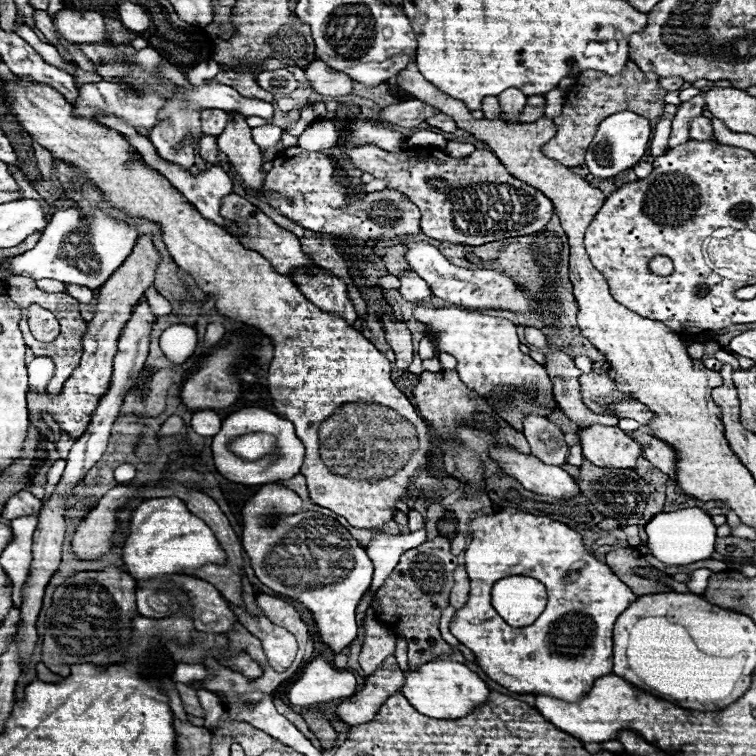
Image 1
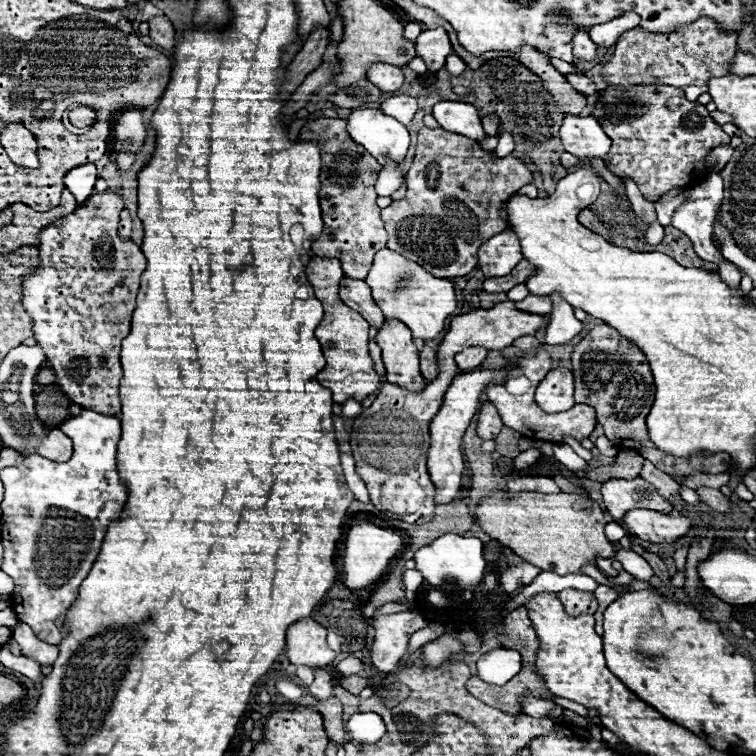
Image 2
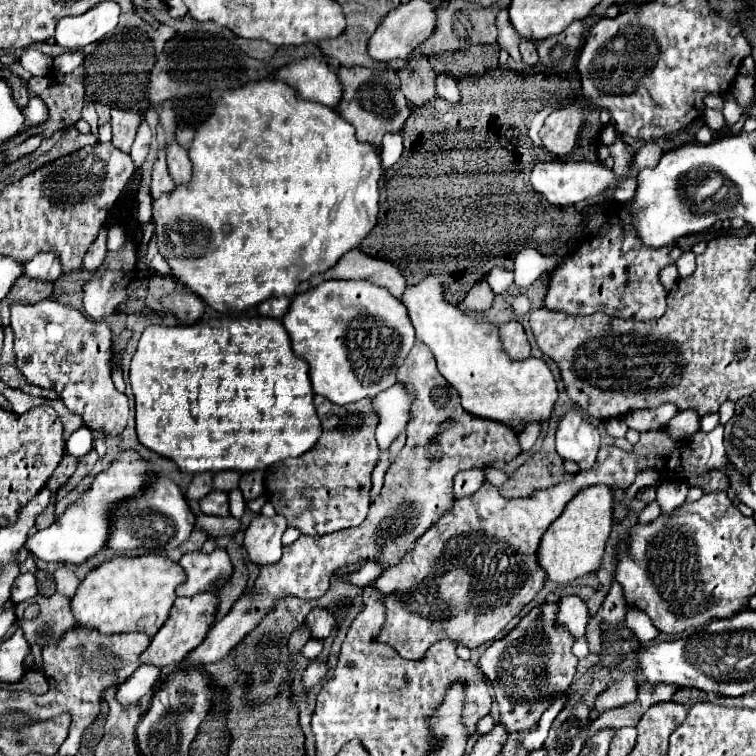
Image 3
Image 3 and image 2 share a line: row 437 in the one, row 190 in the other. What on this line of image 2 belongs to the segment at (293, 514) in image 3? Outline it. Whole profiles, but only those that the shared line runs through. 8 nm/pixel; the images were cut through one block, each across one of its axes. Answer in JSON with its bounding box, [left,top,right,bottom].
[298,118,386,280]

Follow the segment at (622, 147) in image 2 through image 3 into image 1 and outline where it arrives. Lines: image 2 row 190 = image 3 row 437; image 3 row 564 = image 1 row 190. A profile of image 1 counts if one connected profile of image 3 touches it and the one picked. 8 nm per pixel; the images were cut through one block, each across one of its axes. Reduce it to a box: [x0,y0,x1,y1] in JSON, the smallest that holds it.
[342,146,554,244]

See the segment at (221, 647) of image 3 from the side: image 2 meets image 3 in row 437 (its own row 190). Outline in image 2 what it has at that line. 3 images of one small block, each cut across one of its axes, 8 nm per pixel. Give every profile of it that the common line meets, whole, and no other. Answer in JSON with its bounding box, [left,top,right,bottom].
[382,128,532,278]

